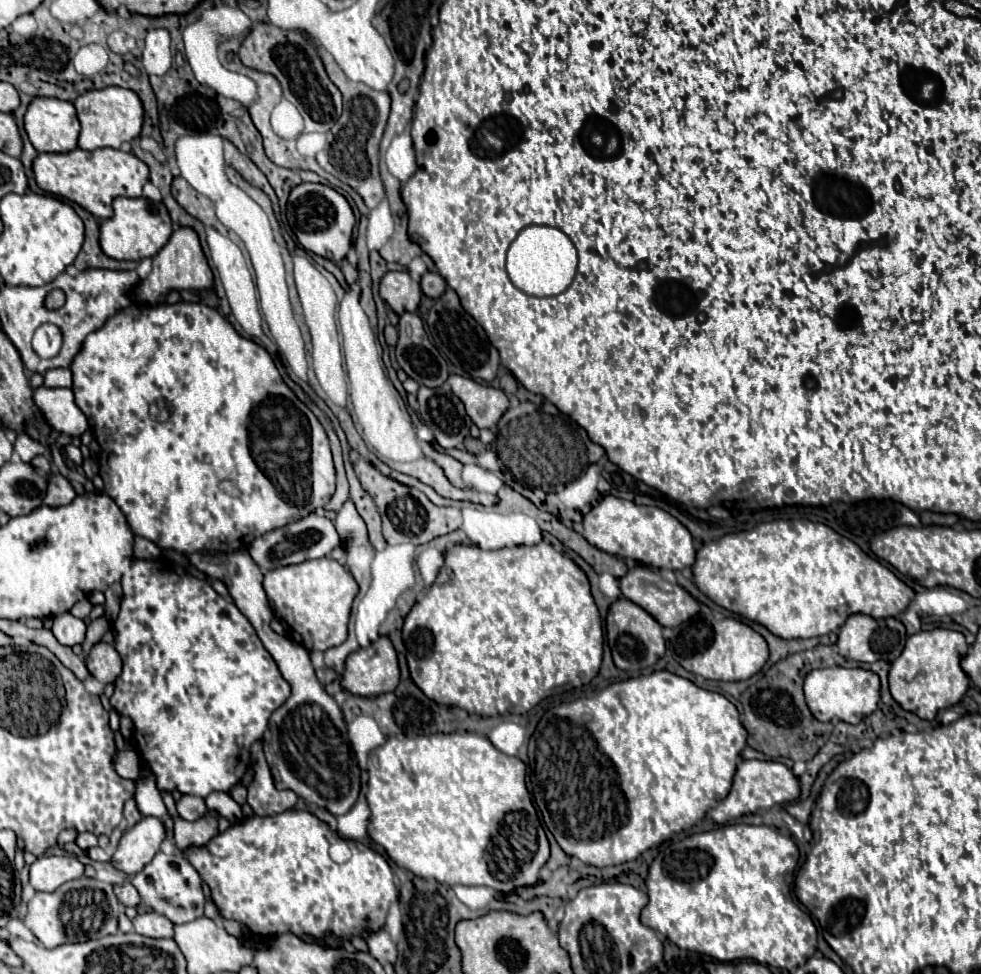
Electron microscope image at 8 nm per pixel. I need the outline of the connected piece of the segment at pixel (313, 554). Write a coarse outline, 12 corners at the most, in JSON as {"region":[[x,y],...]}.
{"region":[[308,517],[256,537],[250,555],[264,571],[328,557],[334,523]]}

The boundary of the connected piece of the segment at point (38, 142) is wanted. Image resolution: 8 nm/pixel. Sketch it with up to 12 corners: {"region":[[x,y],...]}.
{"region":[[34,97],[24,129],[38,153],[78,147],[72,101]]}

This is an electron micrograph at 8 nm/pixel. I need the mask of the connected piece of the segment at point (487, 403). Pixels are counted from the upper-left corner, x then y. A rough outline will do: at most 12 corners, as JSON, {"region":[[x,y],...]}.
{"region":[[450,375],[448,385],[480,429],[510,405],[502,389]]}

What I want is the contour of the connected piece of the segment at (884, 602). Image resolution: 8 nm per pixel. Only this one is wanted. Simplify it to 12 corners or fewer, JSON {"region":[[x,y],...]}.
{"region":[[824,523],[696,551],[696,587],[782,639],[896,617],[914,591]]}

